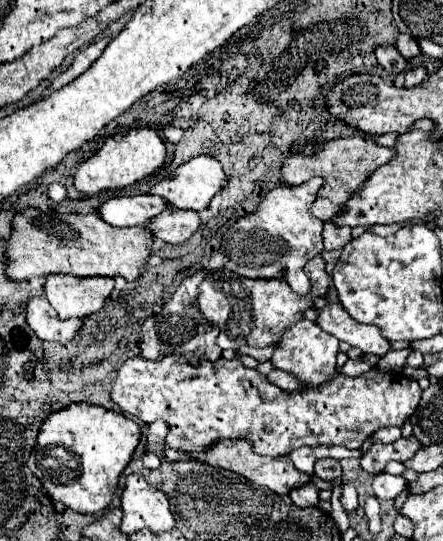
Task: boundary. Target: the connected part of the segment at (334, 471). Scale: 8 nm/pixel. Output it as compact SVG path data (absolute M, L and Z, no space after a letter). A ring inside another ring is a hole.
M323 458L315 462L315 476L325 478L325 480L335 480L341 476L341 464L339 460L331 460L331 458Z

